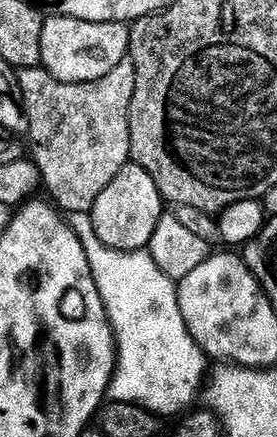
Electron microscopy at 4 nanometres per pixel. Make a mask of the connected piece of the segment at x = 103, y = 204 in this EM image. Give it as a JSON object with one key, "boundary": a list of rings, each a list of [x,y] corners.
{"boundary":[[[127,164],[100,192],[100,196],[90,209],[88,221],[94,225],[94,234],[103,242],[103,247],[114,252],[142,252],[149,247],[157,222],[164,213],[164,199],[158,191],[156,180],[135,164]]]}

